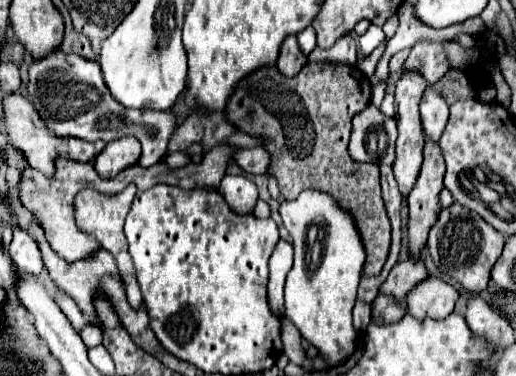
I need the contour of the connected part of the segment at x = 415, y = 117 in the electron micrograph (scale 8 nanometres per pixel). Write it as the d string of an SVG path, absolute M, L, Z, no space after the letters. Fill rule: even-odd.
M403 72L401 80L397 82L395 88L395 104L397 104L397 128L399 128L399 138L397 138L397 160L393 164L395 178L399 184L399 190L403 196L407 196L417 180L417 174L421 170L421 154L423 154L423 126L421 126L421 116L419 116L419 100L427 88L427 80L419 76L419 72Z

